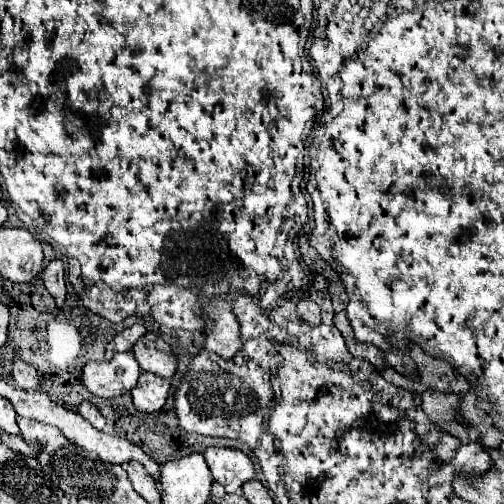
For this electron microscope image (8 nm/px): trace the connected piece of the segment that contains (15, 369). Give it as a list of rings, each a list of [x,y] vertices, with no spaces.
[[[14,358],[10,374],[12,374],[12,378],[14,378],[14,382],[16,382],[18,388],[24,388],[24,390],[36,390],[38,384],[40,384],[40,382],[38,382],[36,370],[34,370],[30,364],[26,364],[22,358]]]

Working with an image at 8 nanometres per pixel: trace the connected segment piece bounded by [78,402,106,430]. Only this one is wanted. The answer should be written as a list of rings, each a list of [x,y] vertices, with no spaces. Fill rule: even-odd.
[[[82,402],[80,408],[78,408],[78,412],[80,412],[80,416],[84,416],[96,430],[102,430],[102,428],[104,428],[106,420],[104,420],[104,416],[98,412],[98,408],[96,408],[92,402]]]

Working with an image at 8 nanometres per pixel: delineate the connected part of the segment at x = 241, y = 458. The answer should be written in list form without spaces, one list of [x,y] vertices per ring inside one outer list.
[[[210,446],[204,452],[204,458],[210,466],[210,472],[218,484],[226,488],[228,494],[242,488],[244,482],[254,478],[254,464],[250,456],[232,448]]]

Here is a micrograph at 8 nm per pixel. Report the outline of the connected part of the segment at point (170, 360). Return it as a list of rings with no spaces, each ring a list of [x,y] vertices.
[[[146,332],[134,346],[132,354],[136,356],[140,368],[144,372],[152,372],[160,378],[172,378],[176,372],[176,356],[170,346],[156,334]]]

